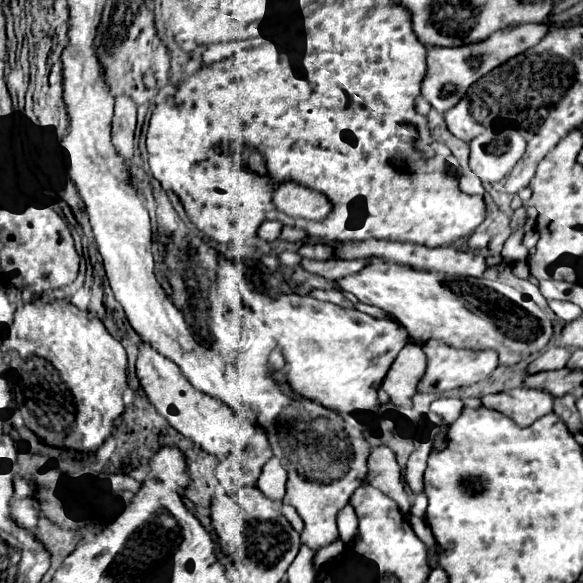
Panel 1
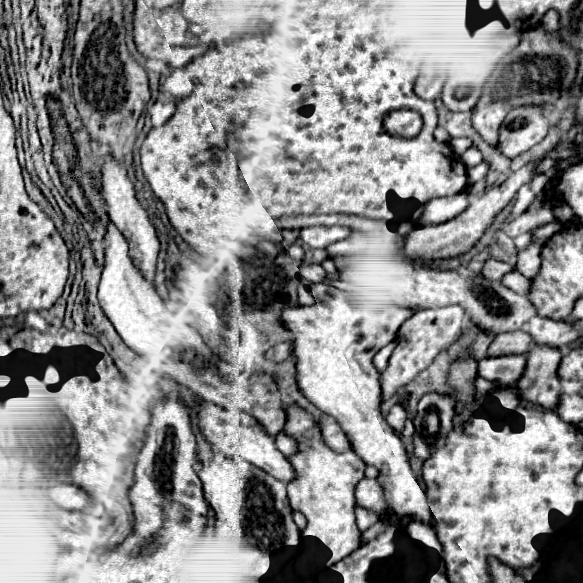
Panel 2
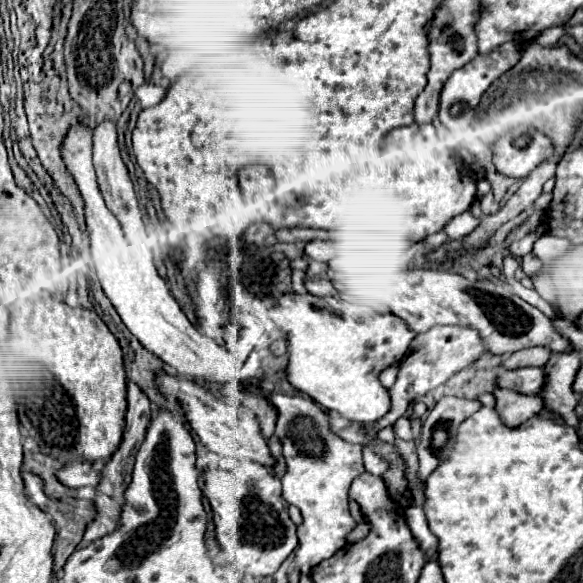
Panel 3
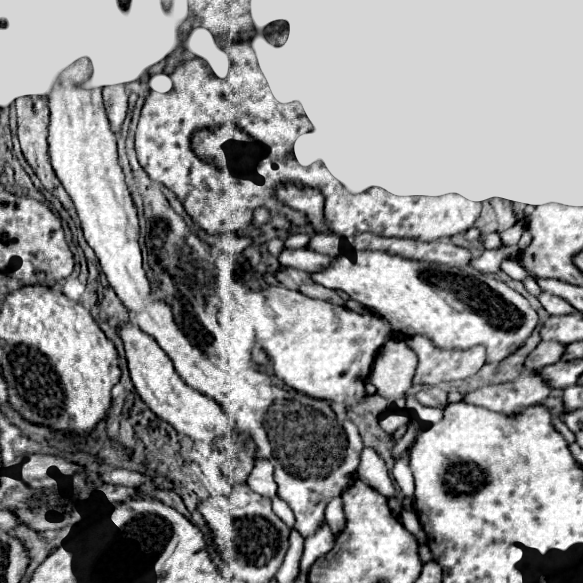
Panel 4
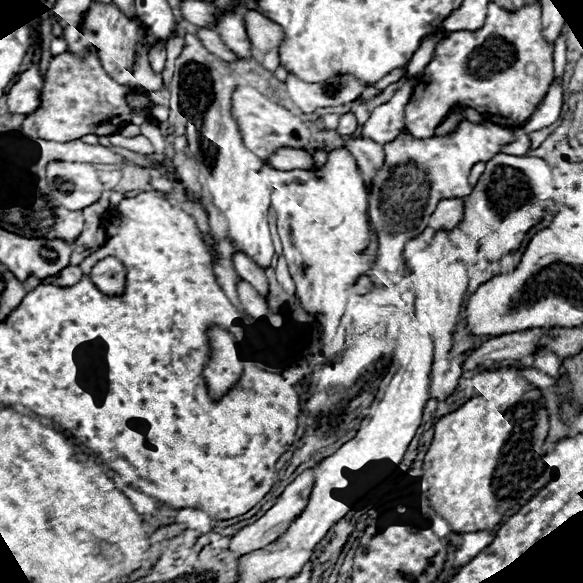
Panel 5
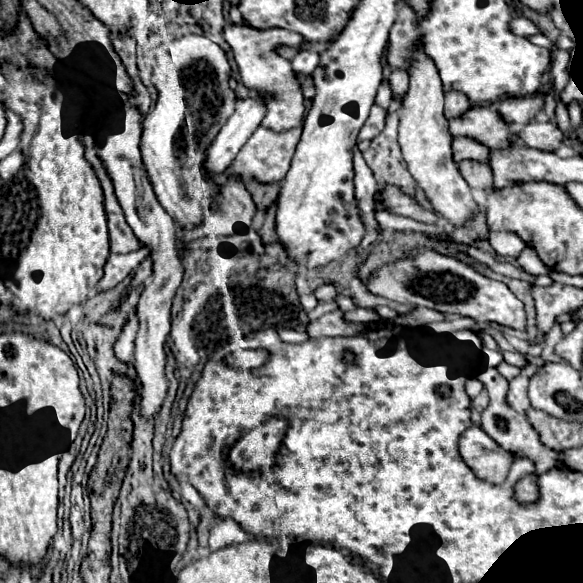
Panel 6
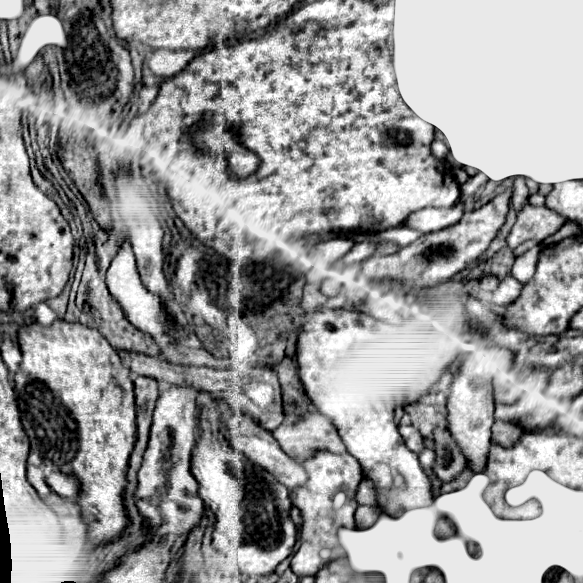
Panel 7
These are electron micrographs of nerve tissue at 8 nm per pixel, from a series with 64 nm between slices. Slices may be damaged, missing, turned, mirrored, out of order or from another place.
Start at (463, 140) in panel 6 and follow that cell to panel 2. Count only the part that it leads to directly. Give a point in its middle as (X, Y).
(506, 370)

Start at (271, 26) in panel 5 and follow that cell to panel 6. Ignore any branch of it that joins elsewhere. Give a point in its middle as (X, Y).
(457, 102)

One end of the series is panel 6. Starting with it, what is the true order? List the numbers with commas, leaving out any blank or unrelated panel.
6, 7, 2, 3, 5, 1, 4

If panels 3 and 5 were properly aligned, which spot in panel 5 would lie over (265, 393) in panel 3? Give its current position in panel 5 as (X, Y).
(388, 258)

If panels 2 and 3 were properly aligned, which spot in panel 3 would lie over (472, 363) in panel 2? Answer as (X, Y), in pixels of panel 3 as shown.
(482, 378)

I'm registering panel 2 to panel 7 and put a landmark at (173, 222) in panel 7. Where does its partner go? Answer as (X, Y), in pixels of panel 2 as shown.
(169, 235)

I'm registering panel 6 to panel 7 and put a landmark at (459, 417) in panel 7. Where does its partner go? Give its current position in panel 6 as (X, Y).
(418, 137)

